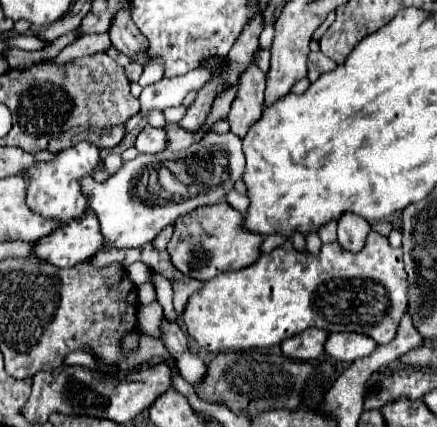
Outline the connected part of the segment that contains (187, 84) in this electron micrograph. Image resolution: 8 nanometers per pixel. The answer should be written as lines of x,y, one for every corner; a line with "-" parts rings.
200,66
184,76
176,76
176,78
162,78
160,82
154,82
150,86
146,86
140,94
140,106
142,106
142,112
146,110
152,110
152,108
158,108
158,110
164,110
164,108
170,108
170,106
178,106
182,104
184,96
190,92
190,90
200,90
208,80
210,80
210,72

